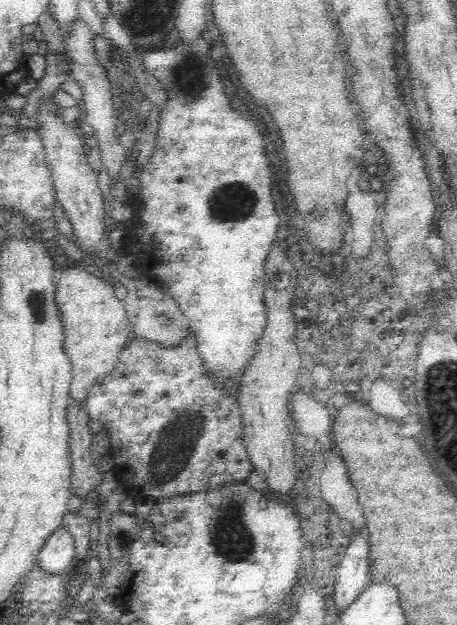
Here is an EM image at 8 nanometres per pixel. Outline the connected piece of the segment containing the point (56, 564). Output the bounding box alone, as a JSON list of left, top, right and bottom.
[37,527,75,574]

